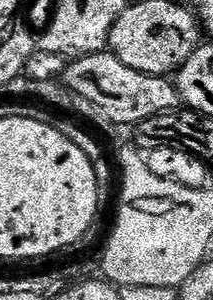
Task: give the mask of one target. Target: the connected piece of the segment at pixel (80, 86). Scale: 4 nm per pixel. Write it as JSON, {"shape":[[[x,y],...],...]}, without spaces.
{"shape":[[[107,50],[70,61],[63,84],[85,99],[92,100],[93,104],[97,104],[121,128],[127,128],[129,124],[138,126],[155,115],[178,109],[181,104],[179,91],[168,77],[153,77],[136,72]]]}

